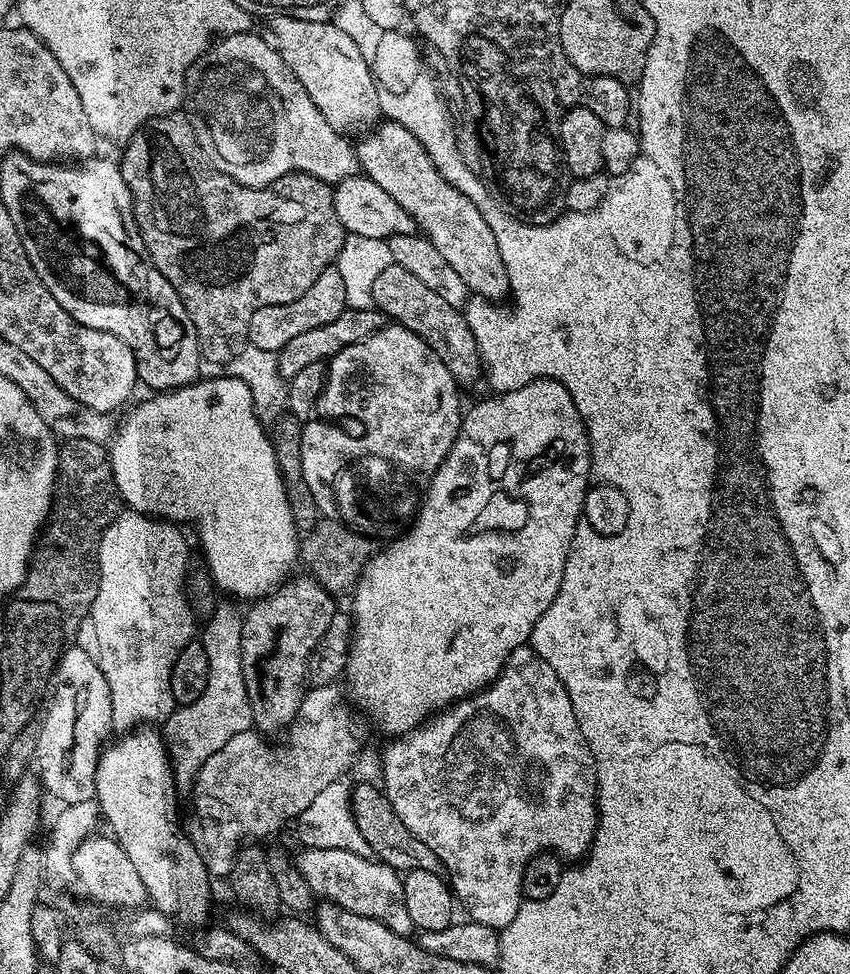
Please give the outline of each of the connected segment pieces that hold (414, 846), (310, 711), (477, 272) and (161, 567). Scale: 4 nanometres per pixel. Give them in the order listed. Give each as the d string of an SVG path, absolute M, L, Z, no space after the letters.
M358 783L351 789L351 807L353 820L357 823L359 833L366 838L373 857L381 864L388 864L395 872L405 874L416 868L437 873L444 872L444 863L422 842L422 838L414 838L410 830L406 830L406 822L394 814L394 806L390 806L387 796L379 787L372 784Z
M317 684L307 689L298 714L286 729L288 741L285 744L267 744L264 741L267 739L259 731L249 730L234 734L222 750L210 754L210 758L202 762L202 770L198 770L196 781L192 784L192 821L188 826L186 824L186 833L212 878L227 877L236 861L236 853L245 842L259 841L259 836L278 831L287 820L295 821L330 782L343 777L348 772L347 768L355 762L364 744L365 721L349 707L345 693L341 689L340 693L338 689L336 684Z
M385 119L371 132L363 133L354 147L360 172L378 182L378 186L410 214L417 229L438 246L438 254L450 262L454 274L459 274L462 282L466 282L473 297L500 302L503 296L509 295L506 266L502 254L498 254L498 242L494 242L494 230L486 226L482 210L478 210L462 190L454 190L454 186L442 178L422 142L418 142L406 126Z
M131 510L122 512L113 519L112 523L102 534L100 542L100 585L98 586L98 594L92 603L90 617L94 620L95 633L98 638L98 650L95 653L96 663L100 665L102 674L110 686L112 727L117 733L125 734L133 729L139 729L141 726L155 725L155 720L163 722L172 715L177 707L177 703L176 699L172 697L172 691L170 691L170 674L174 670L174 662L178 658L178 654L182 654L182 650L186 645L193 643L194 636L192 636L192 631L196 627L198 628L198 624L184 595L184 577L189 574L190 567L188 567L188 544L184 541L183 534L180 533L183 531L175 523L161 520L155 516Z

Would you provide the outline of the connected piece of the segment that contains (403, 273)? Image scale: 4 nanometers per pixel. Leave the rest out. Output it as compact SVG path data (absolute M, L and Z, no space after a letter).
M394 263L386 266L386 270L382 270L382 274L378 274L378 279L374 281L372 303L385 317L424 339L438 354L438 358L442 358L457 385L475 382L476 372L478 376L478 353L463 311L434 294L434 290L430 290L430 286L426 286L426 282L422 282L417 275L410 274L410 270L402 270L402 266Z

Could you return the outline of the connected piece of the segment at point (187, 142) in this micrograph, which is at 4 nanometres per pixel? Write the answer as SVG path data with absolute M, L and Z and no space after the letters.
M169 114L148 120L129 138L124 150L124 157L119 157L118 163L122 170L122 178L132 195L132 209L136 215L136 225L140 227L140 236L144 240L148 256L162 274L162 278L166 278L166 282L170 282L170 286L174 286L174 290L182 298L182 302L190 314L190 322L194 322L194 330L200 340L200 355L207 363L209 360L210 363L220 364L220 366L229 364L248 343L248 327L250 318L254 318L254 310L262 310L262 306L278 306L282 302L294 302L294 298L302 298L302 294L306 294L306 290L310 290L314 278L318 278L318 274L322 274L322 270L330 267L342 250L346 233L334 210L333 185L306 172L294 172L290 176L278 178L265 188L242 186L238 182L234 182L234 178L220 172L204 159L204 154L198 146L192 129L192 121L187 115Z

